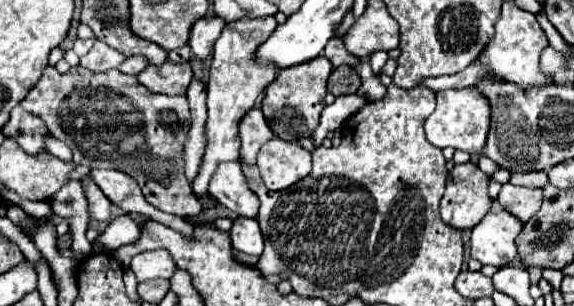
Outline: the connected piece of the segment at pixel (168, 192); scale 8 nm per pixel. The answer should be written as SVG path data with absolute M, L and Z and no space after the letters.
M47 66L43 70L41 80L35 84L35 88L29 90L27 98L21 102L21 106L37 114L45 120L47 128L55 138L65 142L73 150L73 162L79 166L85 166L89 170L93 168L113 168L121 170L129 176L133 176L139 182L139 188L149 204L153 204L157 210L191 218L197 216L203 206L191 192L187 178L185 178L185 160L183 160L183 144L187 140L187 132L191 128L189 118L189 104L185 96L167 96L167 94L153 94L143 84L137 82L135 76L121 74L119 70L111 70L105 74L89 72L81 66L71 68L67 74L59 74L55 68Z

